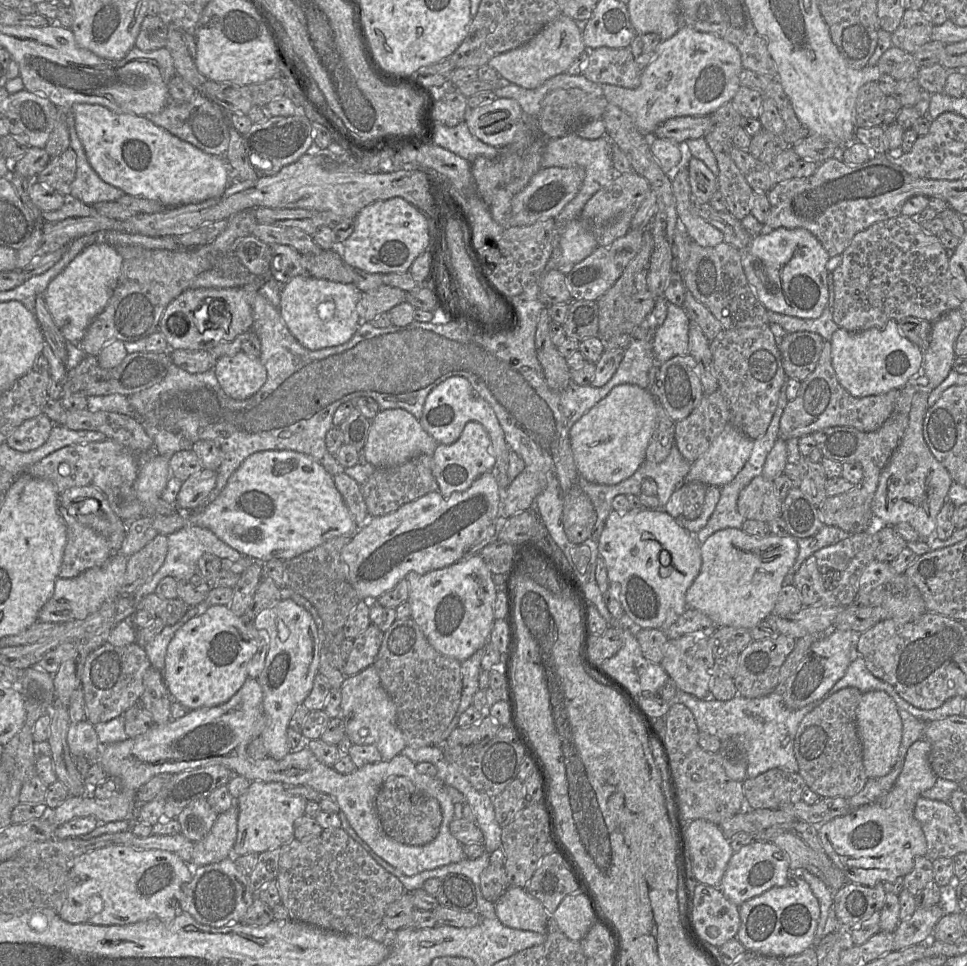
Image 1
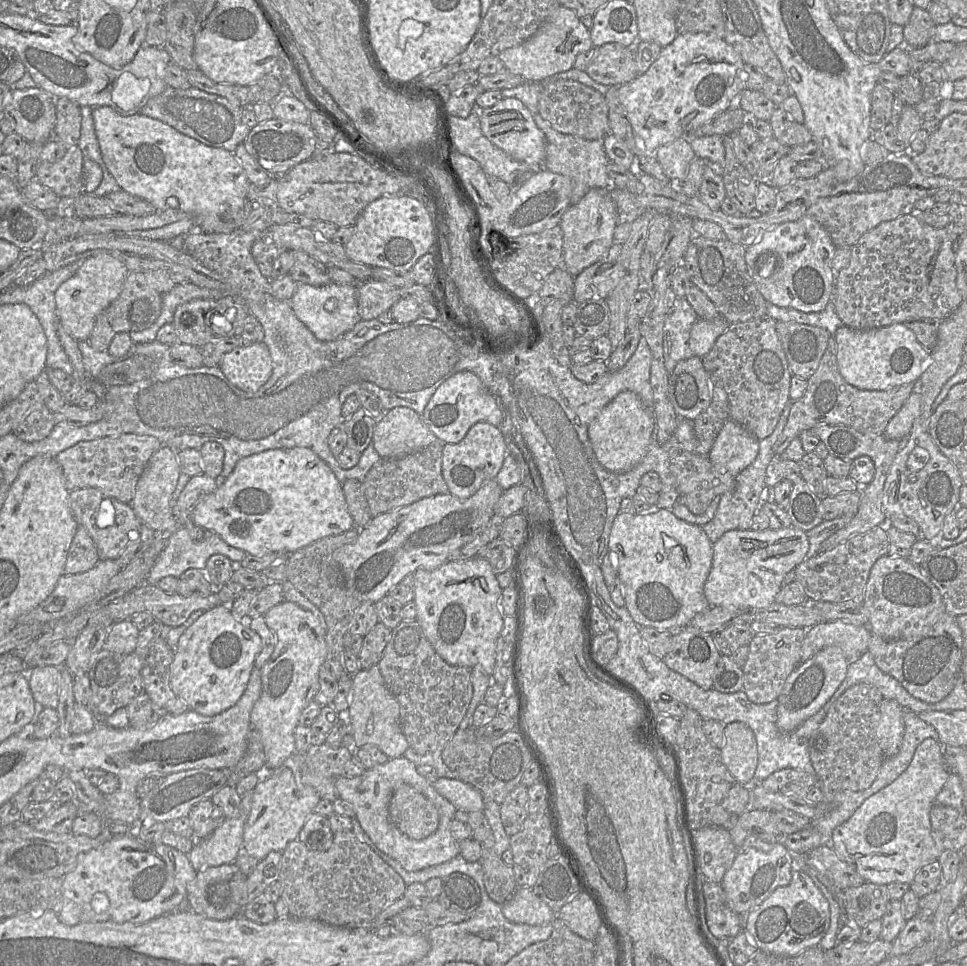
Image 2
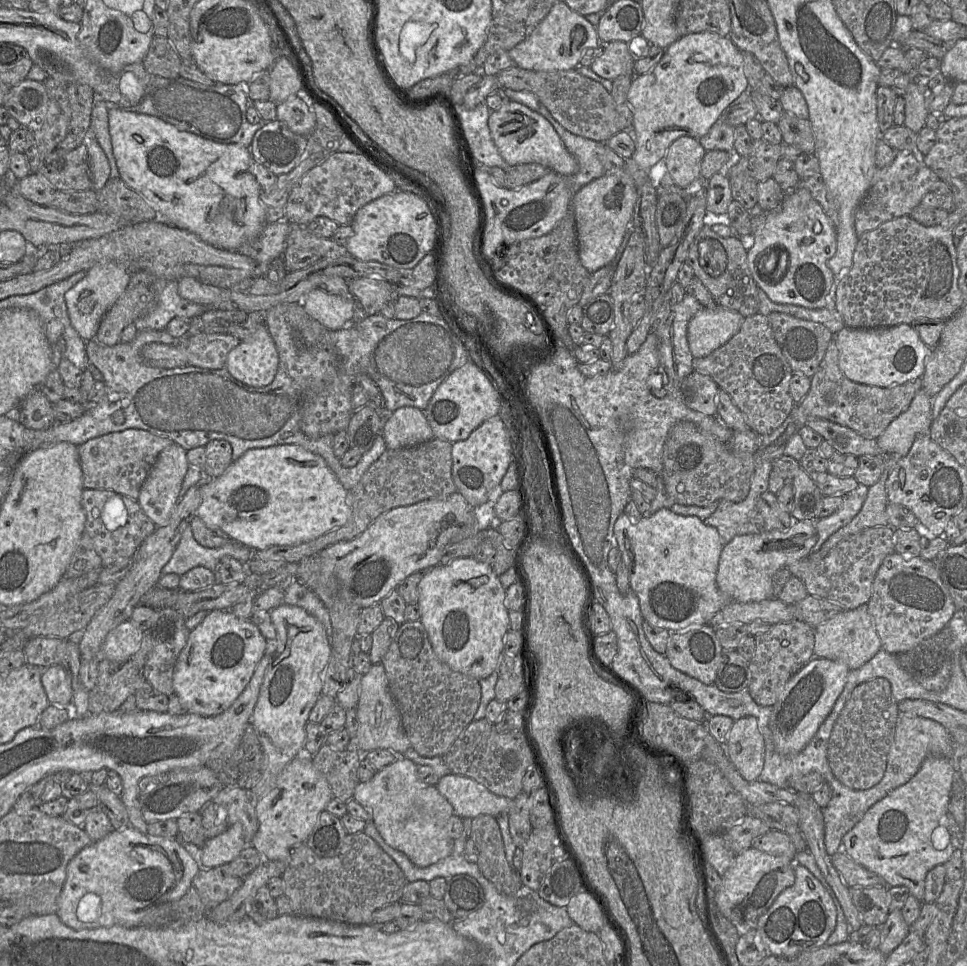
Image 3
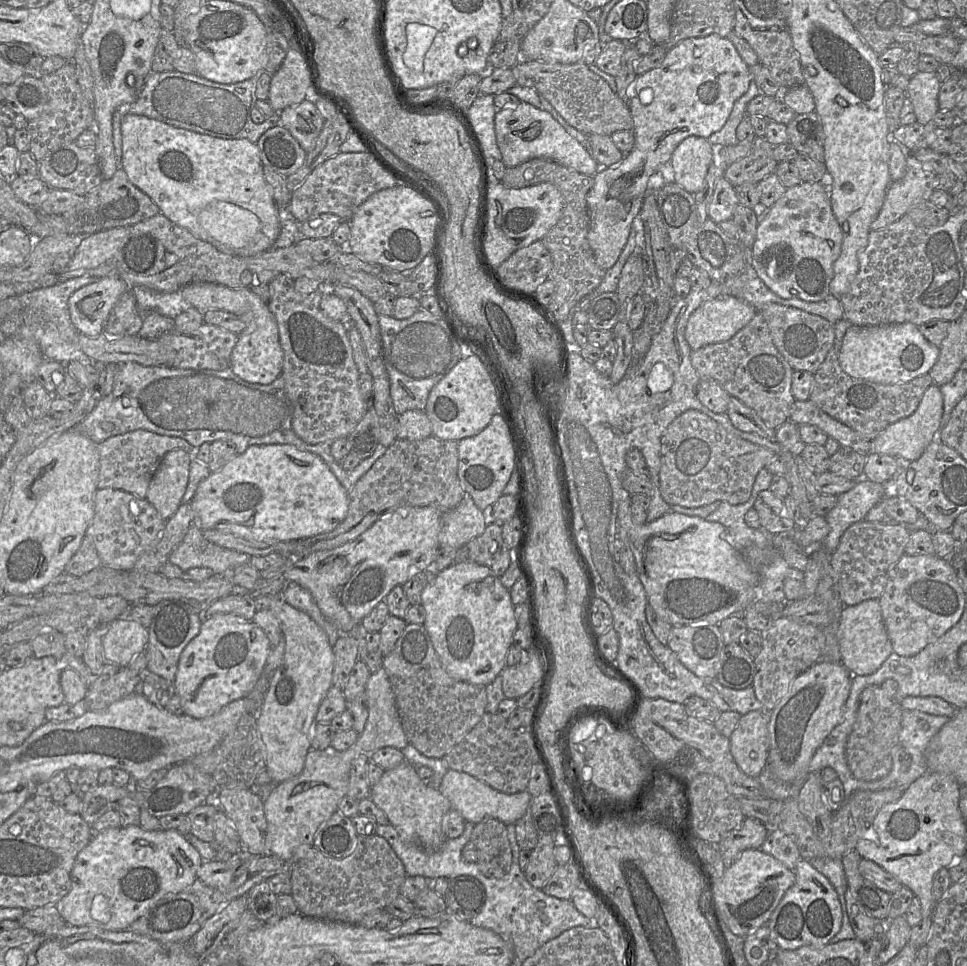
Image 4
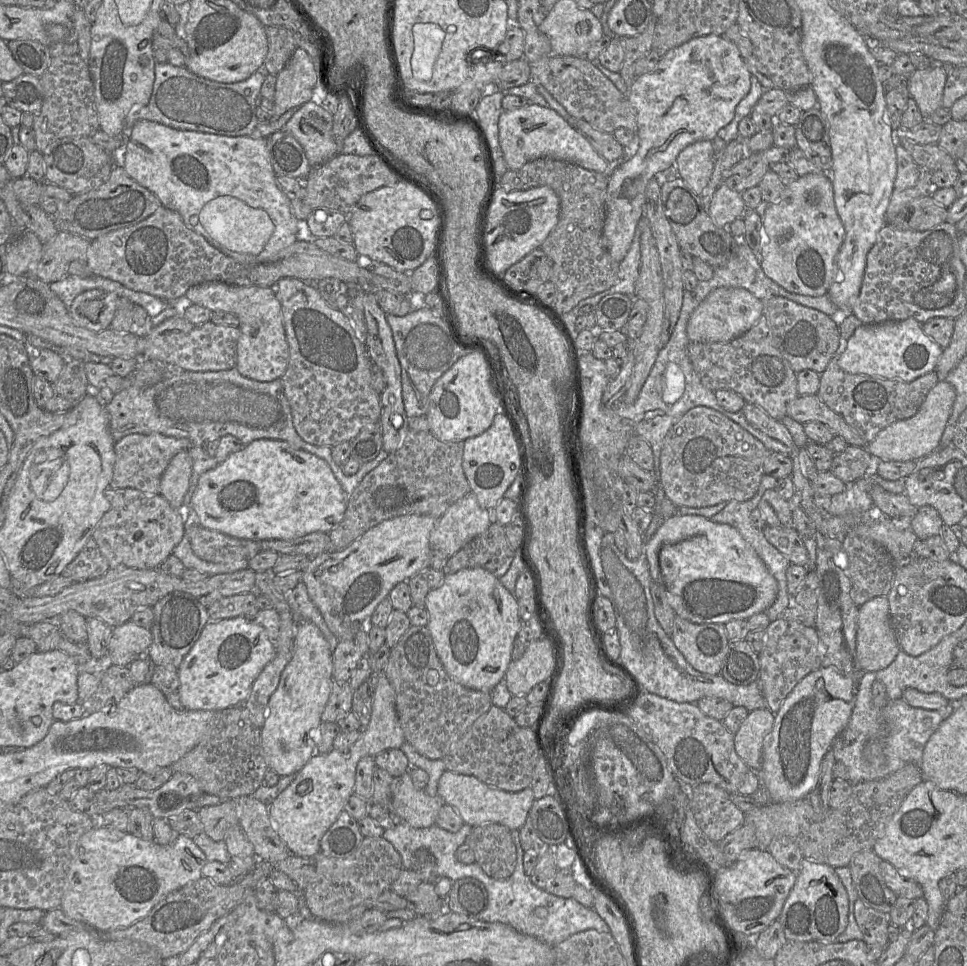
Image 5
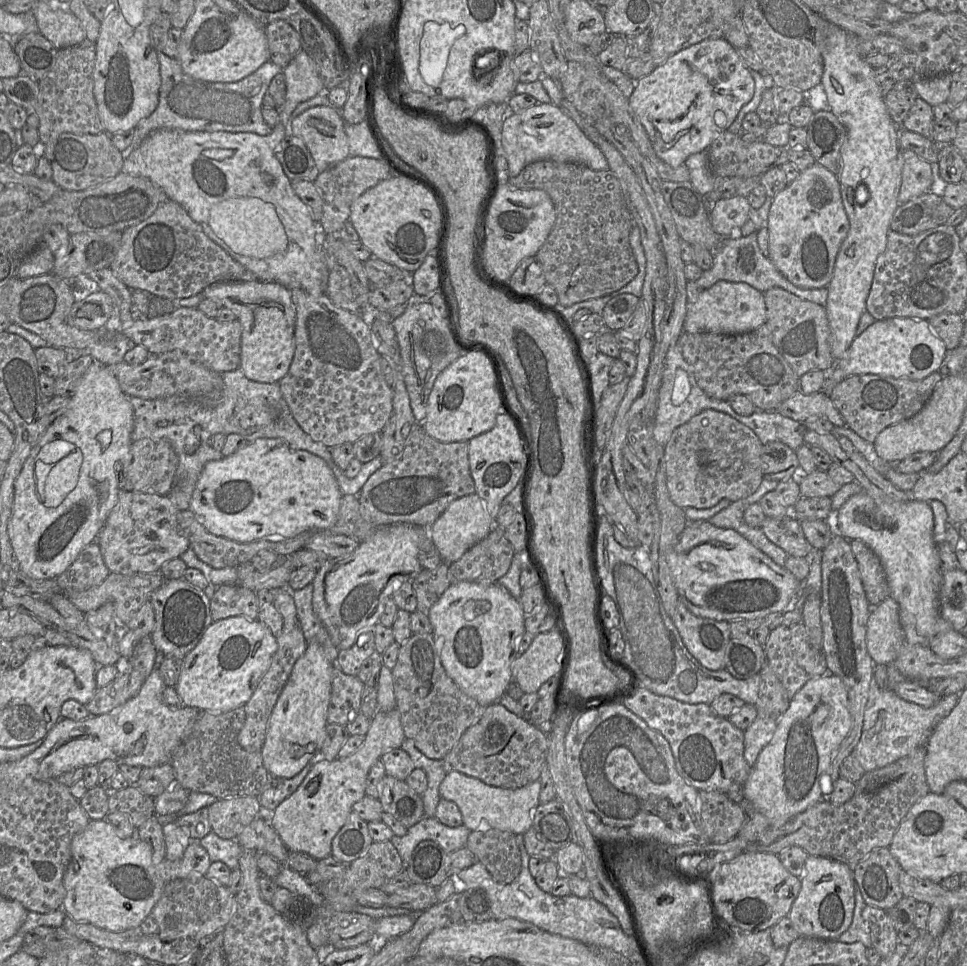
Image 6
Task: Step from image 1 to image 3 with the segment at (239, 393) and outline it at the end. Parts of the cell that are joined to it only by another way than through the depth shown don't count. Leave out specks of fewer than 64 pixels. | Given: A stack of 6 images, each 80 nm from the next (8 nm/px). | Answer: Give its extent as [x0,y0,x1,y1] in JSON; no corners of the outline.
[225,325,279,387]

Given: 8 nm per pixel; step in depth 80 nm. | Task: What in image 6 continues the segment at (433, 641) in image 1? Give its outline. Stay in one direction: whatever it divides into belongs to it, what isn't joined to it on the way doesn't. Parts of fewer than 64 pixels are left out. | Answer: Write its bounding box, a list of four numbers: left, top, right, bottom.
[428,581,526,707]

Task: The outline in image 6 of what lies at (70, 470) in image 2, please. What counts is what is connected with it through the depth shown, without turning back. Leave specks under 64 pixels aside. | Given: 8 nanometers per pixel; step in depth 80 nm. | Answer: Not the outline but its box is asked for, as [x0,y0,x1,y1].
[120,439,177,495]

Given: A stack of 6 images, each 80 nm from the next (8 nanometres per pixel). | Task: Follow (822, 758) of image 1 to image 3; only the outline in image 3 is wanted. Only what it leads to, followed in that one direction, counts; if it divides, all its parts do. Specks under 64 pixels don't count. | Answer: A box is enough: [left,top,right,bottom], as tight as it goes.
[827,678,900,790]

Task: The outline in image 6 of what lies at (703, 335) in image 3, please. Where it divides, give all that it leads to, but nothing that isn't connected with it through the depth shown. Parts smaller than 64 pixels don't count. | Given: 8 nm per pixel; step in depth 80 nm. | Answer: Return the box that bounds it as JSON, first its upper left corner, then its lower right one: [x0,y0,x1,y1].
[684,280,766,334]

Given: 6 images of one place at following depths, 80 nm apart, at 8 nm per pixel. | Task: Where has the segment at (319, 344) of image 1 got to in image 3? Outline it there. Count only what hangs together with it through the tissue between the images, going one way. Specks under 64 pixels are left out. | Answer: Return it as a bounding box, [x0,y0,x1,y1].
[300,288,355,331]

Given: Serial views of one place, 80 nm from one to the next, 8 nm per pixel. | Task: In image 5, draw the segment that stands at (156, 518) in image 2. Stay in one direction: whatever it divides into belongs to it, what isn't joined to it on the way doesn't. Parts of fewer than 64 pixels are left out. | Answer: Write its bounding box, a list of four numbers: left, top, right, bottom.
[159,451,192,509]

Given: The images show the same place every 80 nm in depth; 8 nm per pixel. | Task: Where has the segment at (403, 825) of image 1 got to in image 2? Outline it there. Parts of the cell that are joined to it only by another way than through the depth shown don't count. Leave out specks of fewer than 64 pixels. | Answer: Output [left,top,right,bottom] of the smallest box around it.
[389,784,440,840]

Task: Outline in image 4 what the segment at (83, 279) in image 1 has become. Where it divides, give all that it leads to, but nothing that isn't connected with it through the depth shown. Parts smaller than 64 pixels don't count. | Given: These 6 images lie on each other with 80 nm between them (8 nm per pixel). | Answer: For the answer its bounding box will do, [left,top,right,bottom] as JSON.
[68,276,128,337]

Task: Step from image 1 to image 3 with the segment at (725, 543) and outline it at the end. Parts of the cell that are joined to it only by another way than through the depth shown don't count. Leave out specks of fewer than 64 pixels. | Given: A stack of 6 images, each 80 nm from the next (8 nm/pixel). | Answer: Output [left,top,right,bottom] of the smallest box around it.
[716,520,818,602]

